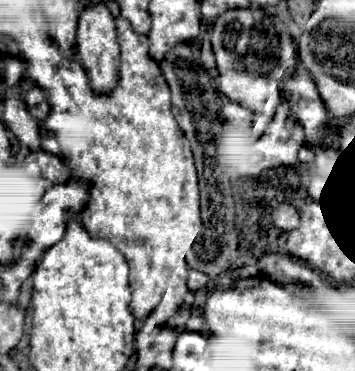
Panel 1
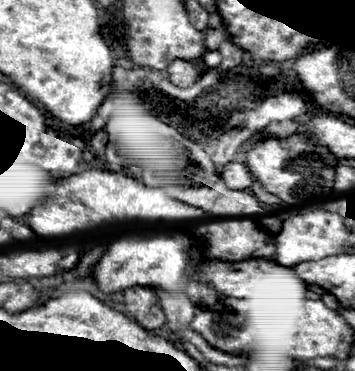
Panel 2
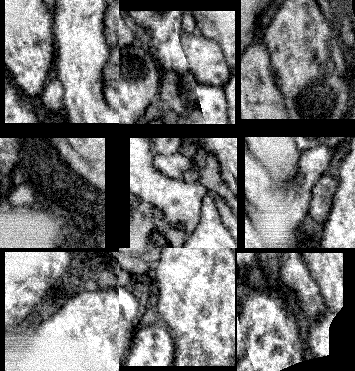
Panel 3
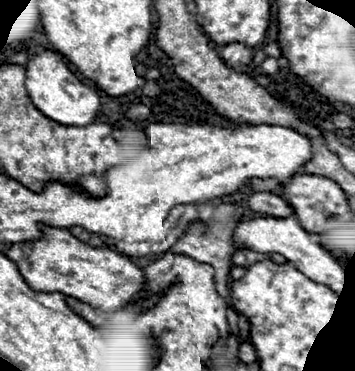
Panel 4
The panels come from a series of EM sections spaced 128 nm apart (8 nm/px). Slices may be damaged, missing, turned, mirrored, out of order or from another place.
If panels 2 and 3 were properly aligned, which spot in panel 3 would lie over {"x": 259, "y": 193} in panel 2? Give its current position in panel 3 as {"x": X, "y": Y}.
{"x": 155, "y": 117}

